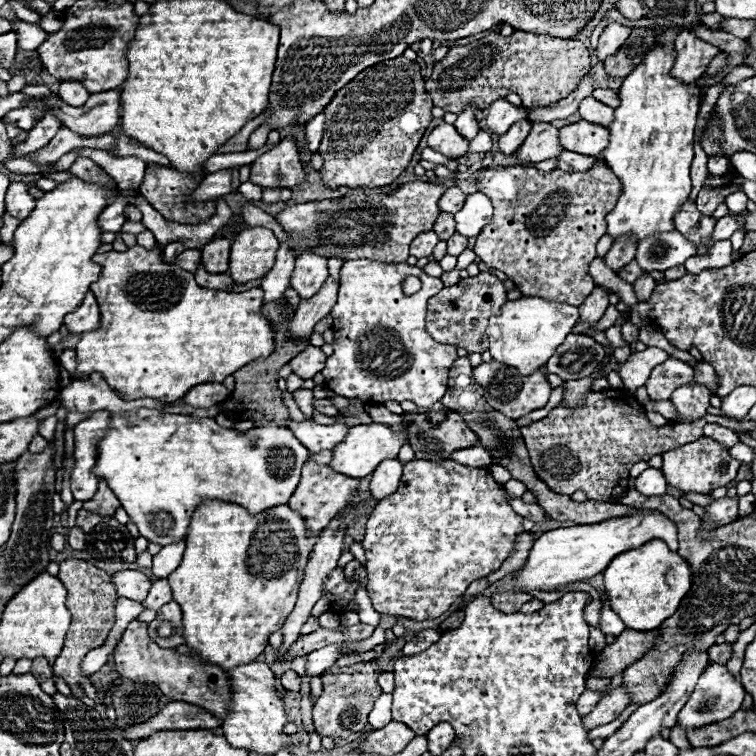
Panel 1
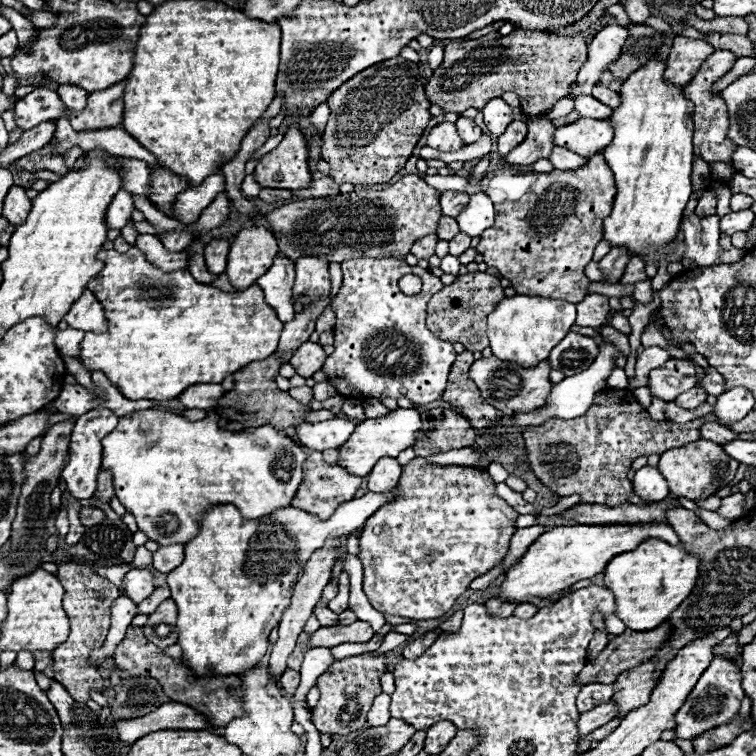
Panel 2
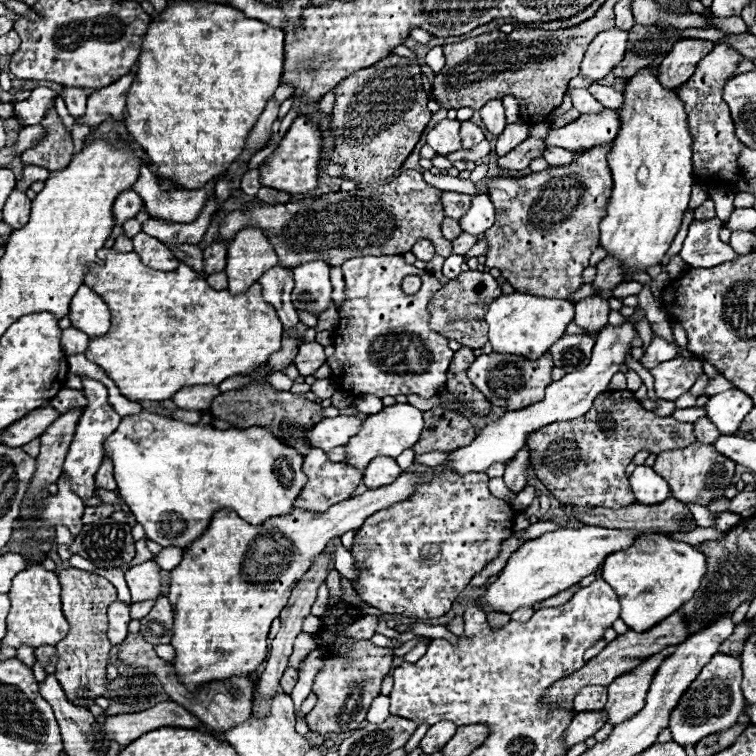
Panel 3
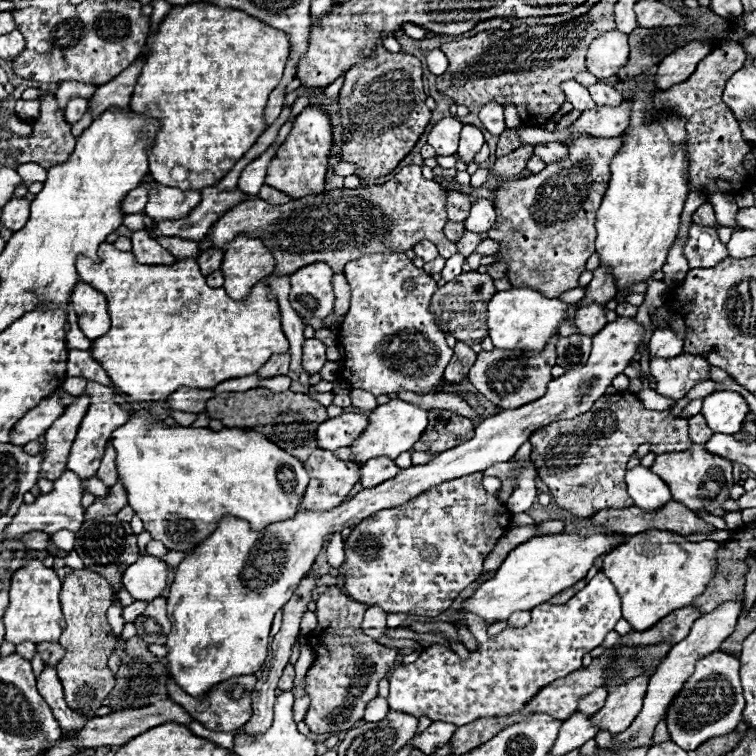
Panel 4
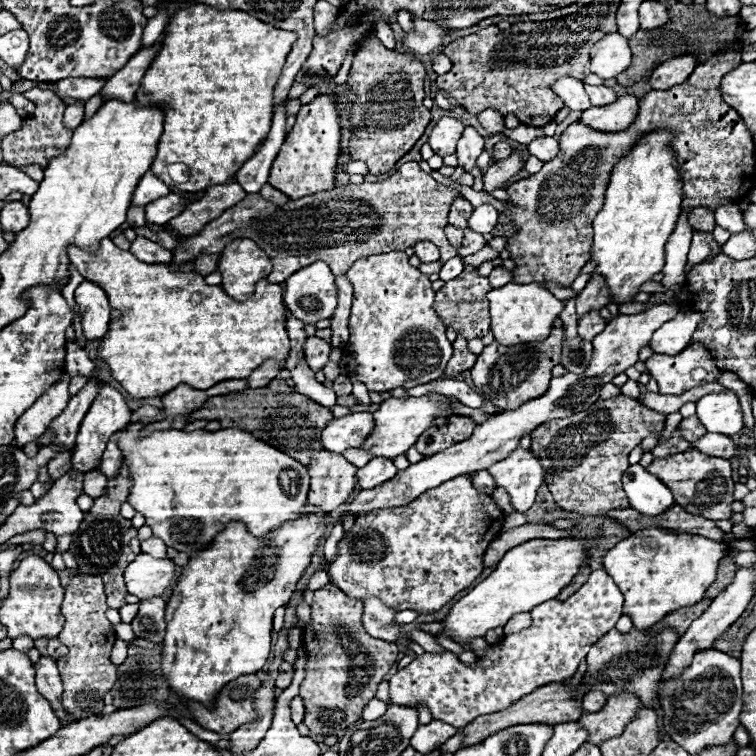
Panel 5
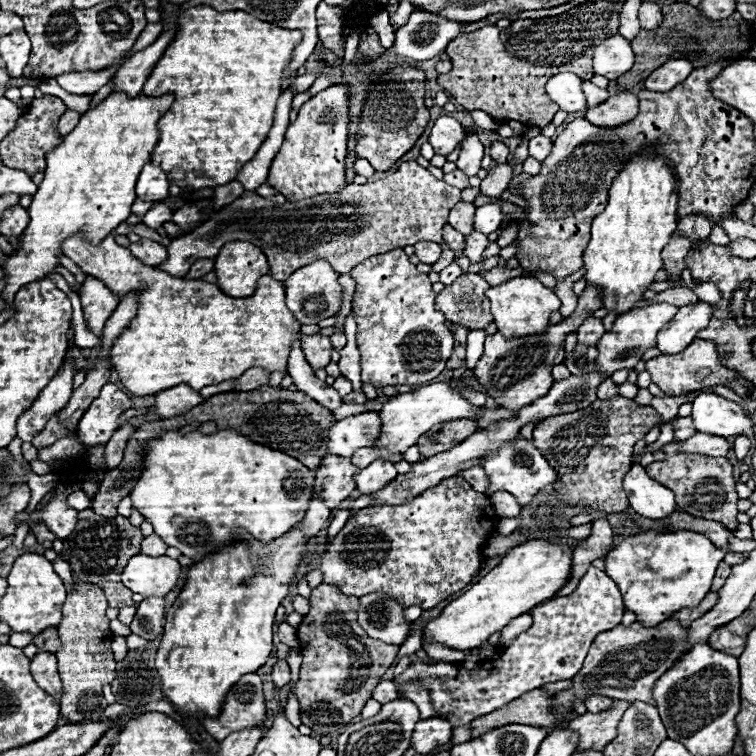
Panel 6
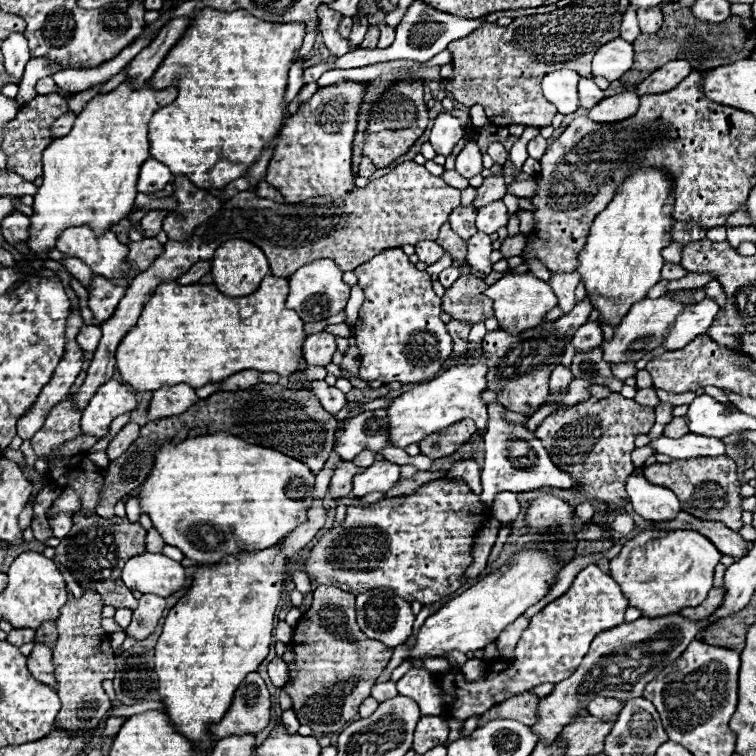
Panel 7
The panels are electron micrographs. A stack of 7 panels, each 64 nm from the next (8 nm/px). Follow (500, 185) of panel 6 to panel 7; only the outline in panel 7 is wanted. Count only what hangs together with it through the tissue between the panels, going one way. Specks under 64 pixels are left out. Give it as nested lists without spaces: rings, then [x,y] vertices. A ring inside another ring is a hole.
[[[502,172],[484,178],[482,186],[476,188],[476,198],[472,200],[472,208],[484,208],[486,204],[492,204],[496,200],[502,200],[502,196],[506,194],[506,184],[504,184],[504,176]]]

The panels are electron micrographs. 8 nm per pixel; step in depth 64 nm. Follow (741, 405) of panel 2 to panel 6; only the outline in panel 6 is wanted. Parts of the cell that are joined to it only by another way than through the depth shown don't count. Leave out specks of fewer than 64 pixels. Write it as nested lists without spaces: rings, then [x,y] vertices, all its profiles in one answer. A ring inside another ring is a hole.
[[[700,392],[692,402],[692,420],[698,432],[726,438],[750,434],[754,428],[752,418],[736,402],[706,392]]]

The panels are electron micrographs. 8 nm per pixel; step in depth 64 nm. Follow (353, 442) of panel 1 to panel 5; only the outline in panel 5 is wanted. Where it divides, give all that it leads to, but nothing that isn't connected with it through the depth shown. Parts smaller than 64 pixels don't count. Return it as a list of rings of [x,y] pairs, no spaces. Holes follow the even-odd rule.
[[[428,392],[424,396],[408,396],[408,398],[388,398],[380,404],[380,408],[374,412],[376,428],[374,432],[366,438],[362,444],[362,450],[368,450],[374,456],[384,456],[384,458],[396,458],[400,454],[406,454],[418,440],[418,436],[430,428],[430,424],[442,414],[456,414],[454,404],[448,400],[448,396],[438,394],[438,392]]]

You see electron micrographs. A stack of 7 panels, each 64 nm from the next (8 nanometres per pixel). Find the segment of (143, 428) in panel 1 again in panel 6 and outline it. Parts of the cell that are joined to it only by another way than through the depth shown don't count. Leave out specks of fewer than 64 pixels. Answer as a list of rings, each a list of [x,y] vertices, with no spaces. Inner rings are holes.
[[[218,430],[214,434],[190,432],[186,436],[168,432],[146,444],[144,464],[144,472],[130,494],[134,508],[138,508],[148,522],[152,522],[154,532],[168,546],[178,548],[194,562],[204,560],[218,548],[224,548],[224,542],[234,538],[232,534],[248,532],[262,544],[268,544],[270,540],[286,534],[304,520],[314,486],[314,472],[308,470],[302,462],[282,452],[254,444],[234,430]]]

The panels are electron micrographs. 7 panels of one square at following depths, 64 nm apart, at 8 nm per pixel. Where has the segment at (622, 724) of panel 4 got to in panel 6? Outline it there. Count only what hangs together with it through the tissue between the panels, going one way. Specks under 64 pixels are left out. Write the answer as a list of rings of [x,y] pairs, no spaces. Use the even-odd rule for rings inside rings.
[[[614,700],[614,708],[606,712],[600,714],[586,712],[584,716],[576,716],[574,720],[570,720],[568,728],[578,734],[576,752],[584,752],[590,748],[602,752],[602,748],[616,736],[616,726],[628,706],[630,702]]]

